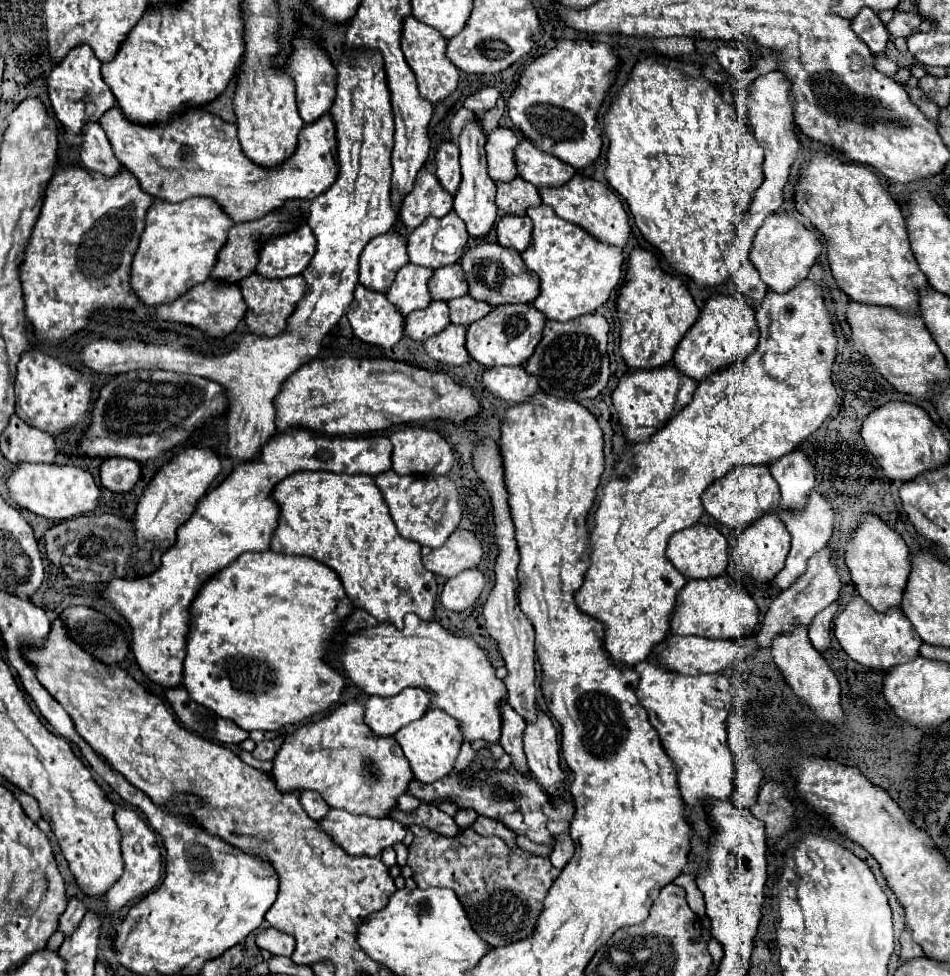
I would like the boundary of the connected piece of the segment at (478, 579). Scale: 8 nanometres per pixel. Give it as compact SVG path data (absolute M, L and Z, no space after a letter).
M477 568L463 570L461 574L457 574L445 582L443 592L441 592L441 604L447 610L463 612L479 598L483 586L485 586L485 576L481 570L477 570Z

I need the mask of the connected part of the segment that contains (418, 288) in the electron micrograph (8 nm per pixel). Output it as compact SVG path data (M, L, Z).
M409 262L397 272L395 282L387 290L389 302L395 304L403 316L407 316L413 310L427 308L427 304L431 302L429 286L427 286L431 276L433 276L431 268Z

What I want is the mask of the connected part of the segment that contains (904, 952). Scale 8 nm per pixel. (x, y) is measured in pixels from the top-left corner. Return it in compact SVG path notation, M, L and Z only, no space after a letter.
M905 928L899 936L899 942L901 942L901 960L909 960L909 958L915 958L915 956L923 956L923 950L917 942L911 940L911 932L909 928Z

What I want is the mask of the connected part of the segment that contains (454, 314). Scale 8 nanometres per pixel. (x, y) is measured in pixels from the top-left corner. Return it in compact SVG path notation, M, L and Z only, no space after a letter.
M469 294L449 300L449 308L451 308L451 322L453 324L463 324L463 326L473 324L475 320L483 318L491 310L489 304L477 302Z

